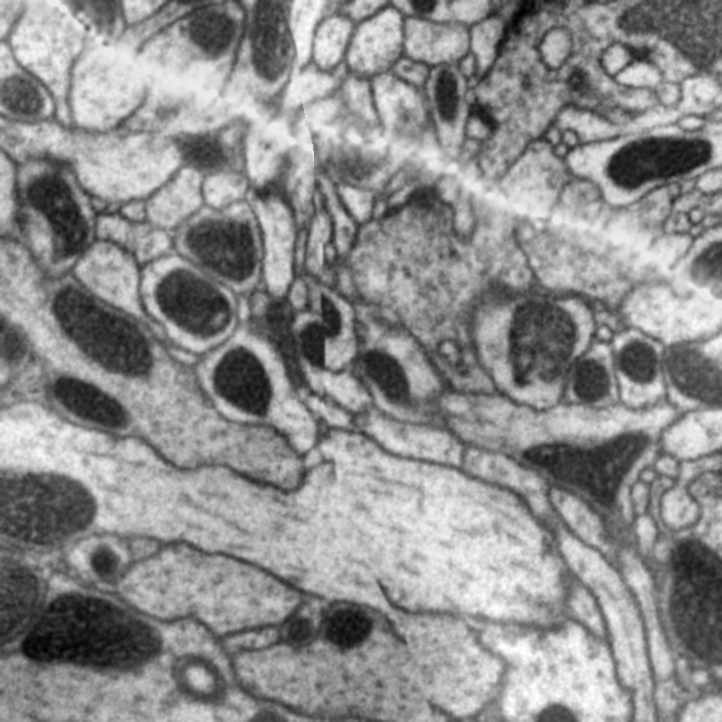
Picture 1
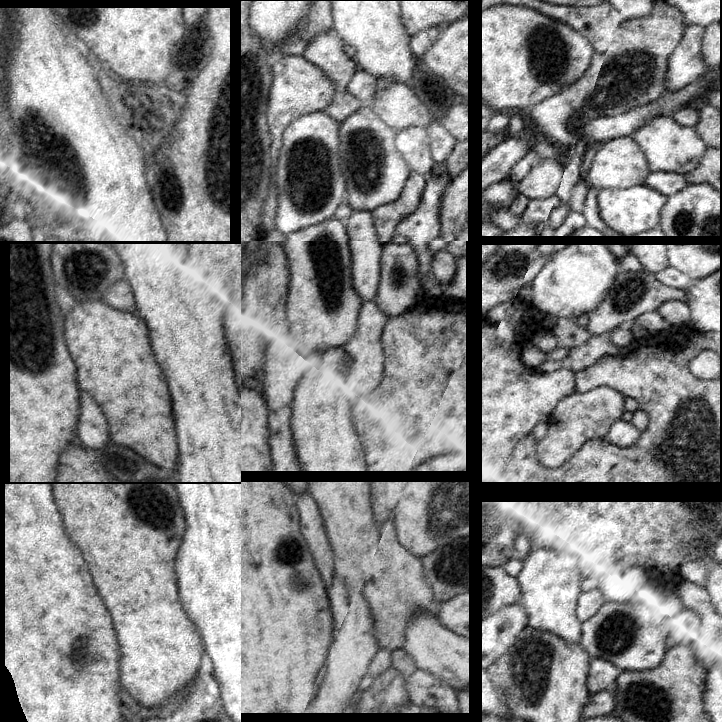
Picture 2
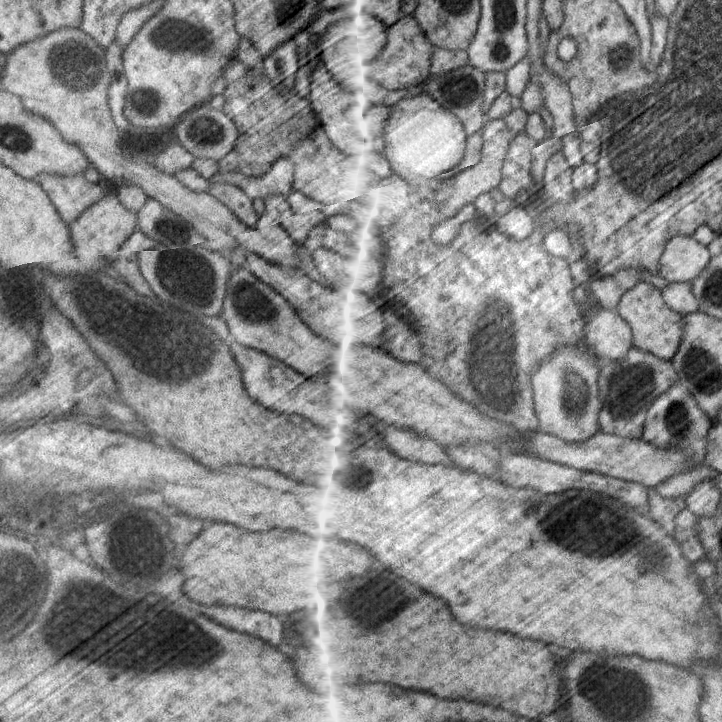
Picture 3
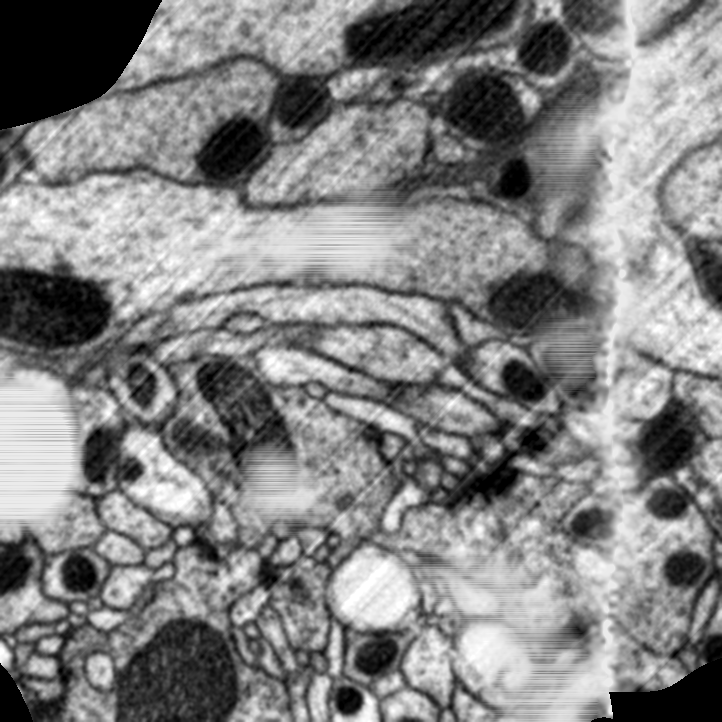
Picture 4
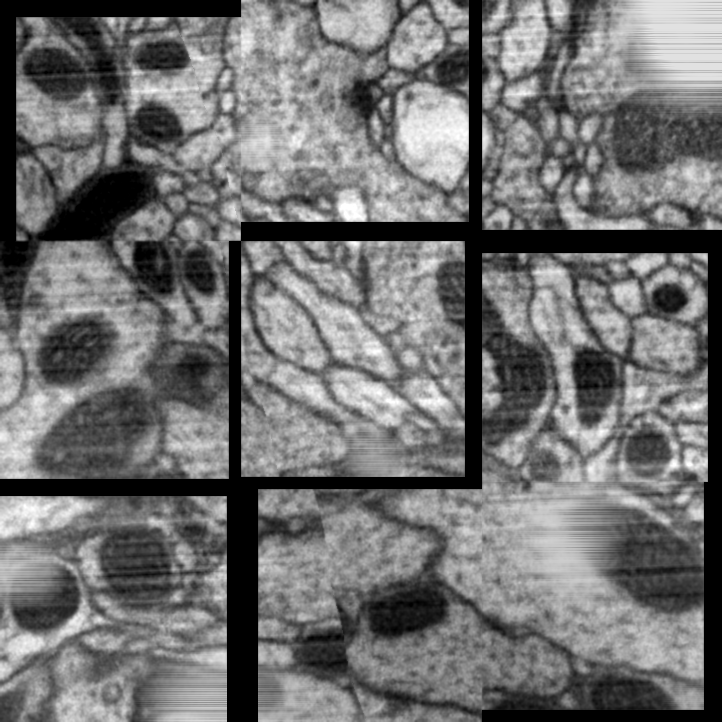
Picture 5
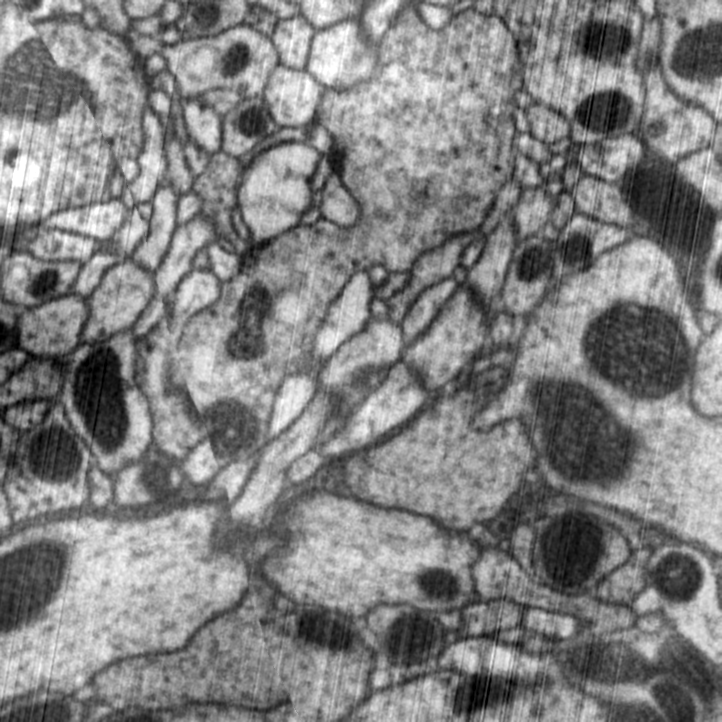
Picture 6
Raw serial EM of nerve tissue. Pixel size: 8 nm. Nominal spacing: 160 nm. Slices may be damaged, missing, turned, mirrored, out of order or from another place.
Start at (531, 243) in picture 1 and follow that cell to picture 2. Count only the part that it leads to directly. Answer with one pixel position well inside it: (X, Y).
(681, 474)

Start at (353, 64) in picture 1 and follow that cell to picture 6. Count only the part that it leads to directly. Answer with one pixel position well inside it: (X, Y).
(292, 98)

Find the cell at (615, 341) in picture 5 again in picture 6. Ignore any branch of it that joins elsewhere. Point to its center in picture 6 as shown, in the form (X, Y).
(114, 305)

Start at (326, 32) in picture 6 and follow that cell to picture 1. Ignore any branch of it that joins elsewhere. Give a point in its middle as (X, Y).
(333, 37)

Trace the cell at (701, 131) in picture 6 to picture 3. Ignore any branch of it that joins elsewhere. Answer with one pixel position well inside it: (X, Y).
(73, 196)

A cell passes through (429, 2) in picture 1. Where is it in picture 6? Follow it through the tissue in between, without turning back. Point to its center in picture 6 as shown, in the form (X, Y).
(240, 60)

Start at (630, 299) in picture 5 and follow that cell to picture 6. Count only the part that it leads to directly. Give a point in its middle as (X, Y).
(163, 223)

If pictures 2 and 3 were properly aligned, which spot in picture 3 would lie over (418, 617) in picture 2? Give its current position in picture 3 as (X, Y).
(635, 449)

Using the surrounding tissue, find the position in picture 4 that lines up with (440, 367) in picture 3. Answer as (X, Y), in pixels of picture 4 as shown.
(293, 383)

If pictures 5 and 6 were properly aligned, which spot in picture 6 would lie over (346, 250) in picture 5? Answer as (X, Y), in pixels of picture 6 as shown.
(362, 286)

